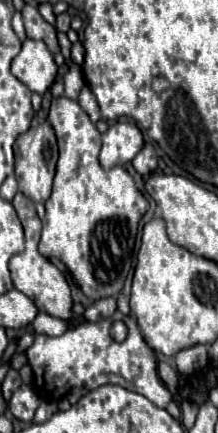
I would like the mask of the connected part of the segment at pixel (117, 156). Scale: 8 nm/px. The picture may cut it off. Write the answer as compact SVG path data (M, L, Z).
M113 123L101 135L103 147L99 153L99 163L103 169L129 163L143 147L143 135L133 123Z

